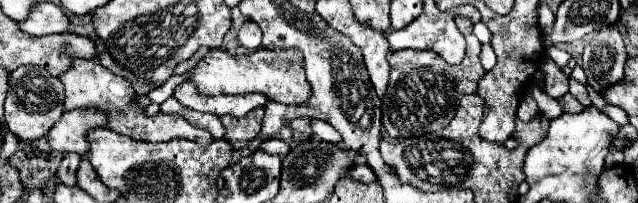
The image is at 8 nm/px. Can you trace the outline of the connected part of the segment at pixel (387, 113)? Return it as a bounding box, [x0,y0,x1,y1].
[381,16,483,138]

